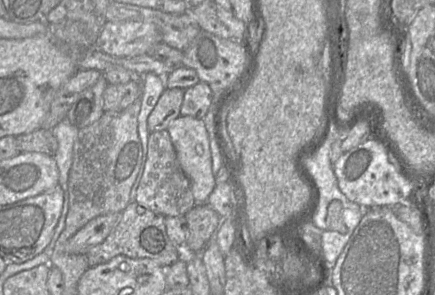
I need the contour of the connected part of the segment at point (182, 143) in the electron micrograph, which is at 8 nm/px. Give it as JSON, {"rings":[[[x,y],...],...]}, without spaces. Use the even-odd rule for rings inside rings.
{"rings":[[[179,116],[169,124],[167,131],[178,163],[190,180],[195,204],[207,204],[216,184],[209,135],[203,119]]]}

